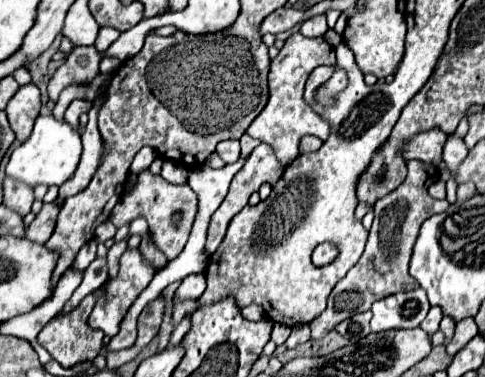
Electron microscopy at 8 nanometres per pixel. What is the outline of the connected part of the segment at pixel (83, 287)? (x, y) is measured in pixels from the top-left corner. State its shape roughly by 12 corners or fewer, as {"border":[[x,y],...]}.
{"border":[[105,259],[85,269],[83,283],[63,309],[73,309],[89,291],[107,281]]}

